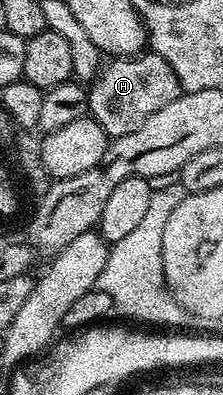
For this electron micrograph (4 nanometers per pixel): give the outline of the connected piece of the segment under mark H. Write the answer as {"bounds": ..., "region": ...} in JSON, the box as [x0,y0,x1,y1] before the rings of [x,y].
{"bounds":[87,50,182,138],"region":[[[150,50],[133,57],[115,57],[107,61],[97,73],[95,80],[91,81],[87,93],[89,115],[98,122],[98,126],[102,126],[109,138],[115,138],[138,130],[138,126],[142,126],[142,122],[146,122],[146,118],[150,118],[151,114],[156,114],[170,102],[176,101],[182,94],[182,89],[170,64],[161,55]]]}

